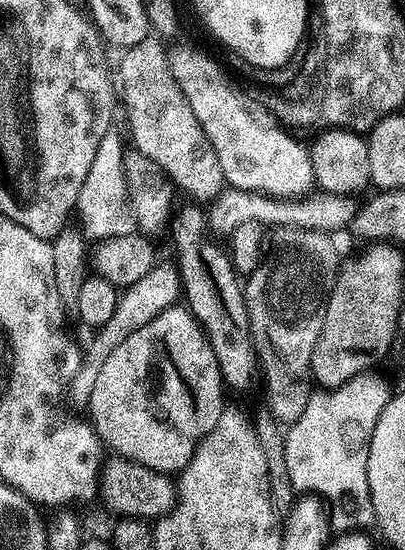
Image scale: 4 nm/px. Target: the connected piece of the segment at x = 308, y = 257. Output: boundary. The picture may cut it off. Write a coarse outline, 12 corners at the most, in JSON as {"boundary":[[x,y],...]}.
{"boundary":[[271,227],[244,280],[260,368],[286,426],[312,395],[312,354],[340,271],[316,228]]}

